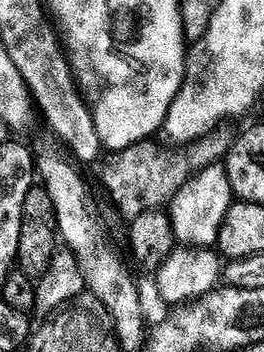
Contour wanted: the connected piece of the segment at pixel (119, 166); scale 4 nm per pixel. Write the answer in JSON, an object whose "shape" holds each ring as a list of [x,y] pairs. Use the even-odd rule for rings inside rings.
{"shape":[[[225,130],[214,131],[212,135],[193,143],[188,149],[172,150],[172,153],[166,153],[150,138],[141,139],[127,149],[109,153],[102,168],[102,182],[119,212],[127,221],[133,222],[146,211],[167,207],[194,174],[209,164],[225,159],[229,154],[234,134]]]}

